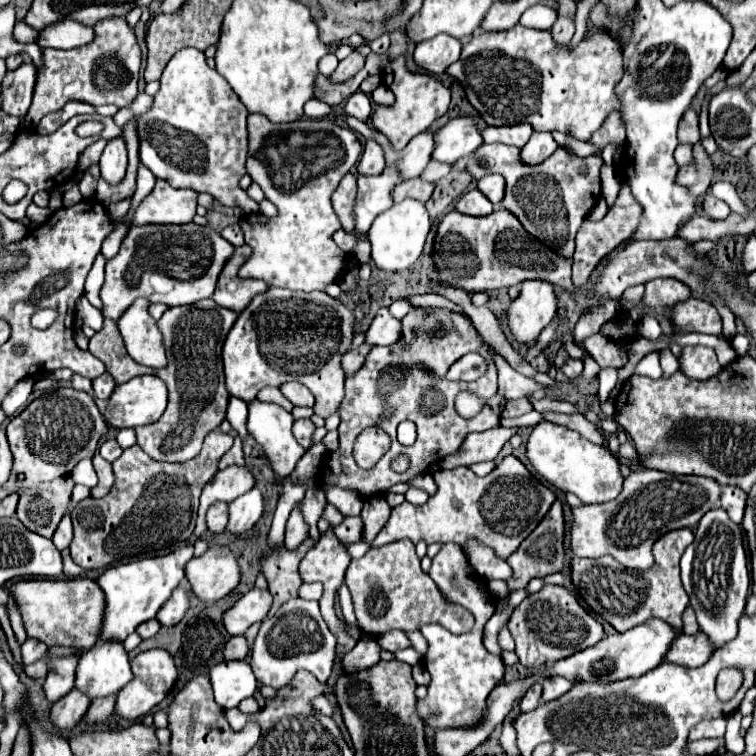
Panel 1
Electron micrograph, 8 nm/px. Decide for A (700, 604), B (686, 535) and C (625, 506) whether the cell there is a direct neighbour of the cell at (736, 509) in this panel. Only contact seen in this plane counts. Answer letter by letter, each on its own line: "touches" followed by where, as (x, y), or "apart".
A: touches (729, 516)
B: apart
C: touches (720, 496)

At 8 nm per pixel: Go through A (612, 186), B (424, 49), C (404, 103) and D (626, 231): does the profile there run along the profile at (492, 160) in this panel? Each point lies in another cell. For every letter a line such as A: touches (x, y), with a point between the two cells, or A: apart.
A: touches (600, 179)
B: apart
C: apart
D: touches (574, 238)

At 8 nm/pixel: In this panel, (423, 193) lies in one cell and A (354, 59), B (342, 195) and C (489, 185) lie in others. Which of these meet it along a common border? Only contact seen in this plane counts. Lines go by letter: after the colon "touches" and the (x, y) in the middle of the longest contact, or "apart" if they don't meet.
A: apart
B: apart
C: apart

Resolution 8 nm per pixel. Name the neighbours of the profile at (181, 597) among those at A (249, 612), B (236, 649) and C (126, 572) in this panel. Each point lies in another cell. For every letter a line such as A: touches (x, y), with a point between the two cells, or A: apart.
A: apart
B: apart
C: touches (169, 598)

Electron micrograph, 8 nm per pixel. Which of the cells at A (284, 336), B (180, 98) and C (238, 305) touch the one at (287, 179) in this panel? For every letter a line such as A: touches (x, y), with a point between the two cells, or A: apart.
A: touches (297, 290)
B: touches (247, 144)
C: touches (250, 277)

